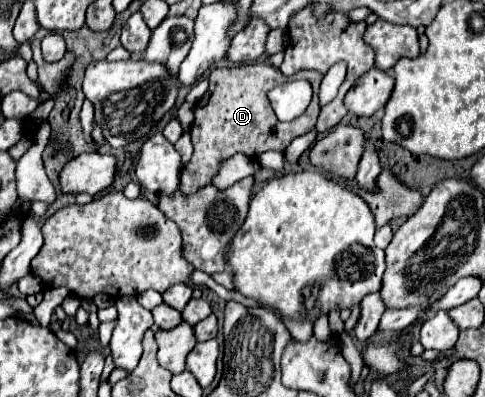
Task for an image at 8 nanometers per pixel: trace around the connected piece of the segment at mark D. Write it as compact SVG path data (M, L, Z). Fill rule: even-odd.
M247 63L239 67L217 67L209 73L209 89L207 93L195 103L193 115L195 121L191 125L191 141L193 141L193 157L185 165L181 173L181 191L185 195L195 193L199 187L211 183L213 175L219 169L219 163L223 159L233 157L235 153L245 153L253 159L257 159L265 151L283 151L289 147L289 143L295 137L305 135L315 127L317 117L319 117L319 83L321 75L317 71L301 71L295 77L285 77L279 69L275 69L269 63ZM291 79L305 79L311 81L313 87L313 99L307 107L307 111L297 117L291 123L283 123L275 117L267 93L279 85L279 81L291 81Z

